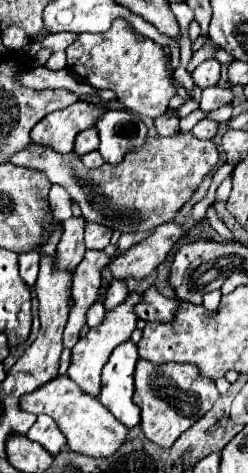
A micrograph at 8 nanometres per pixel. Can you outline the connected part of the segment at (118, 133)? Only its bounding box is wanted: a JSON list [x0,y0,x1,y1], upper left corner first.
[95,109,149,165]

